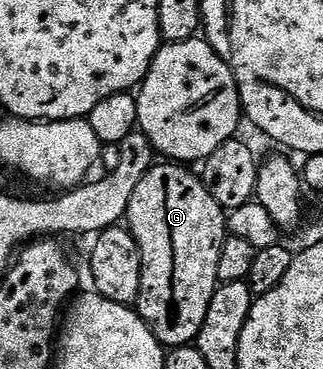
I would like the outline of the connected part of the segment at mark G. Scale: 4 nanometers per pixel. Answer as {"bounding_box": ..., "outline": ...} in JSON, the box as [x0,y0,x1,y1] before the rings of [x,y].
{"bounding_box":[125,164,229,348],"outline":[[[162,164],[152,166],[150,172],[141,180],[141,184],[137,184],[137,188],[133,191],[133,198],[129,200],[125,225],[137,240],[137,248],[141,252],[141,288],[137,299],[137,313],[142,318],[143,323],[155,333],[155,339],[163,343],[164,347],[174,348],[192,345],[199,337],[201,328],[205,324],[205,312],[209,312],[209,300],[213,300],[215,287],[220,285],[217,276],[217,260],[221,260],[221,248],[223,247],[223,241],[229,237],[229,231],[227,228],[227,214],[223,206],[217,204],[217,200],[213,200],[213,196],[205,188],[202,177],[198,173],[190,174],[187,171],[190,169],[183,164],[163,165],[167,166],[162,166]]]}

